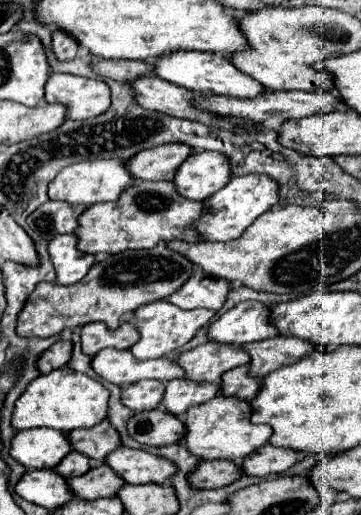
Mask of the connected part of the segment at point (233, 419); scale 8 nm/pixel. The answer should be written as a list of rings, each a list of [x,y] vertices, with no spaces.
[[[216,395],[214,399],[198,407],[190,407],[184,419],[186,449],[200,459],[228,459],[228,461],[244,459],[258,447],[266,445],[272,435],[272,427],[250,423],[250,413],[252,409],[246,401],[236,397],[224,397],[224,395]]]

